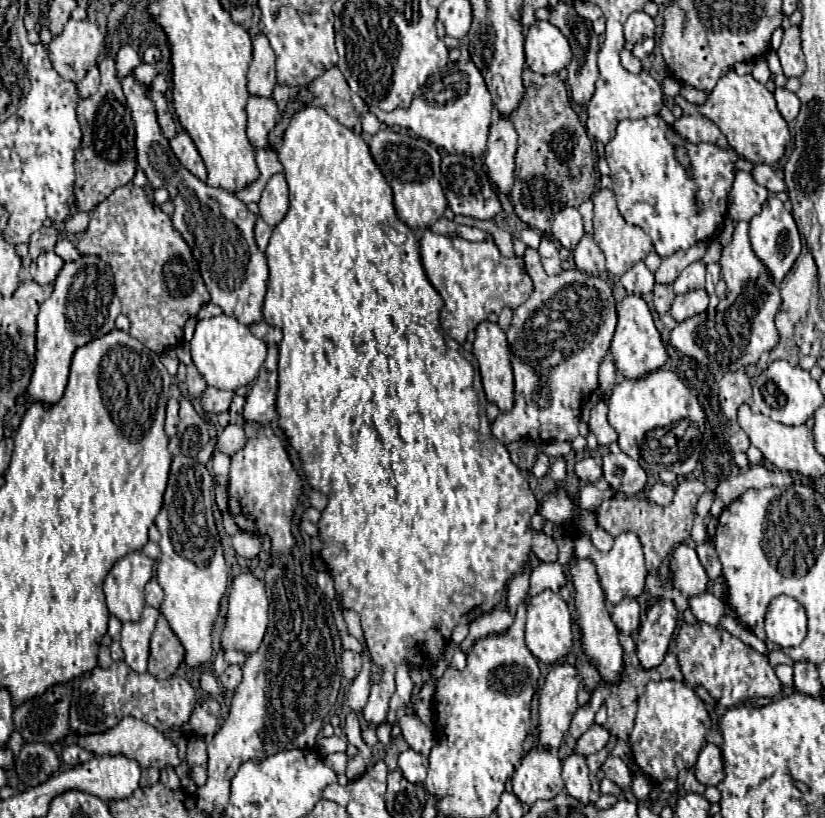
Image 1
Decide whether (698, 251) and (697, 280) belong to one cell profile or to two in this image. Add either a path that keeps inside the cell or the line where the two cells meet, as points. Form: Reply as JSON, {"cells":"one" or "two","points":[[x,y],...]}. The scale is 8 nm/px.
{"cells":"two","points":[[670,285],[675,282],[679,274],[689,264],[701,261]]}

